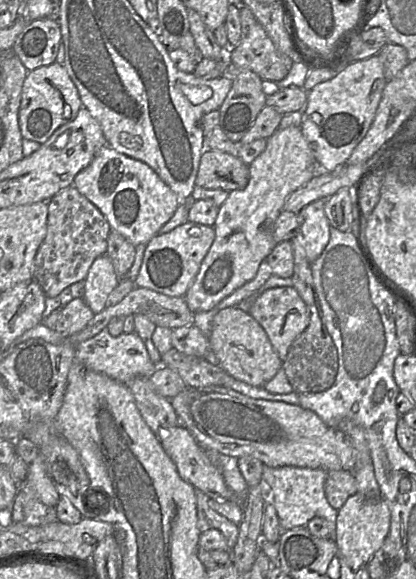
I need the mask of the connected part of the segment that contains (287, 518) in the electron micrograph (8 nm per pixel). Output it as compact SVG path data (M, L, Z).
M263 464L263 485L270 501L277 510L281 532L303 527L316 517L322 517L329 524L329 537L336 540L338 510L333 508L325 496L325 480L328 471L307 467L282 466L270 467Z

